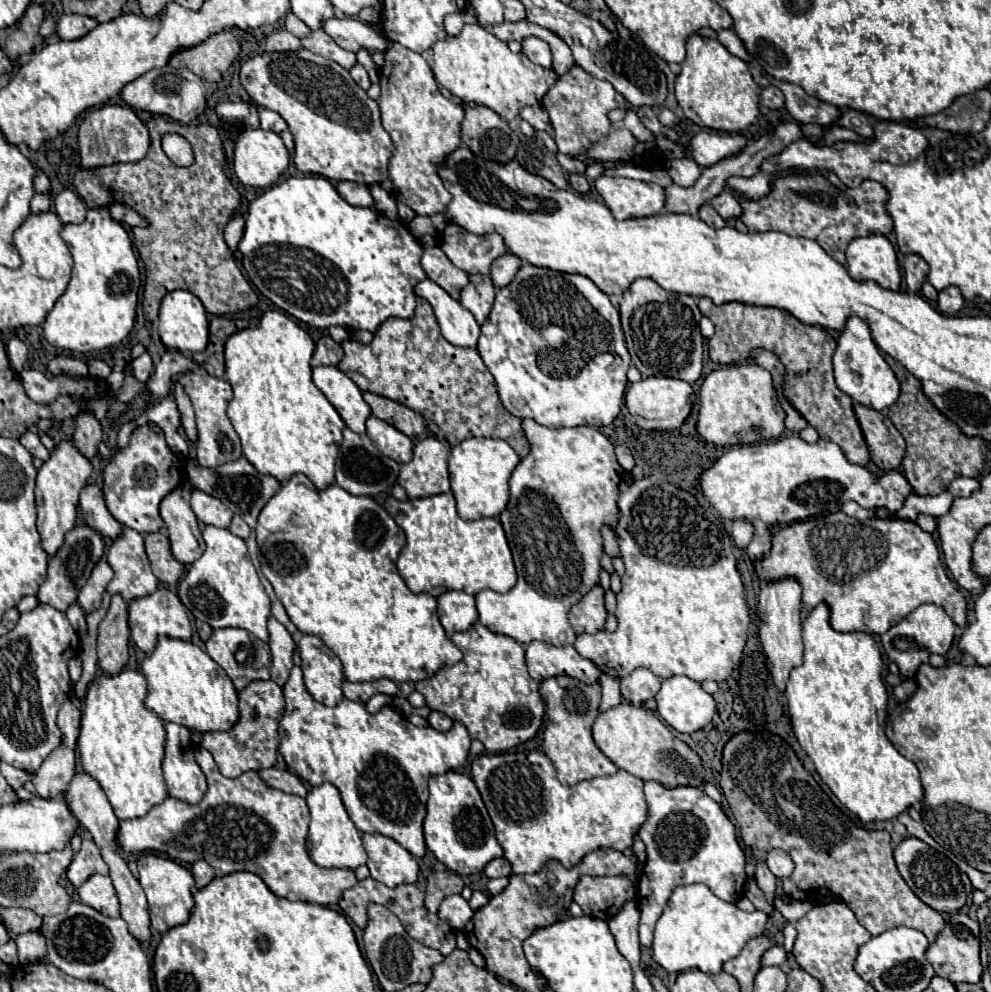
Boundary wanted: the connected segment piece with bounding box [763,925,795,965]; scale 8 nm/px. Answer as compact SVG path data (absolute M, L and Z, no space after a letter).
M787 925L783 929L783 935L785 935L785 943L783 945L775 945L771 947L765 955L763 955L763 965L785 965L787 963L787 957L791 953L791 947L793 947L793 933L795 929L791 925Z

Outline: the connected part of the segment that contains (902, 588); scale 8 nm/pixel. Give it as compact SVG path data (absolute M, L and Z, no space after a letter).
M843 511L811 517L805 521L781 527L771 535L771 549L755 561L755 575L759 583L771 583L777 579L793 577L803 587L801 611L811 611L815 605L825 603L829 607L829 621L835 631L863 631L869 635L883 635L889 627L905 619L915 607L923 603L935 603L947 611L955 625L967 623L967 603L959 587L947 577L939 559L939 549L933 537L917 527L917 523L901 519L867 519L857 521Z

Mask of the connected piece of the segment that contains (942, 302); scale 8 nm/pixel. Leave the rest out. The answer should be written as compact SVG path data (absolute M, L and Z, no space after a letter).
M947 287L943 291L939 291L939 299L937 299L939 311L945 315L955 315L961 307L963 307L963 295L957 287Z

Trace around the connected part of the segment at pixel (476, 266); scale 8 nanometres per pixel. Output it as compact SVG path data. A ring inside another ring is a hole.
M449 223L439 237L439 247L451 263L467 273L489 273L491 263L507 251L497 233L473 235L455 223Z

